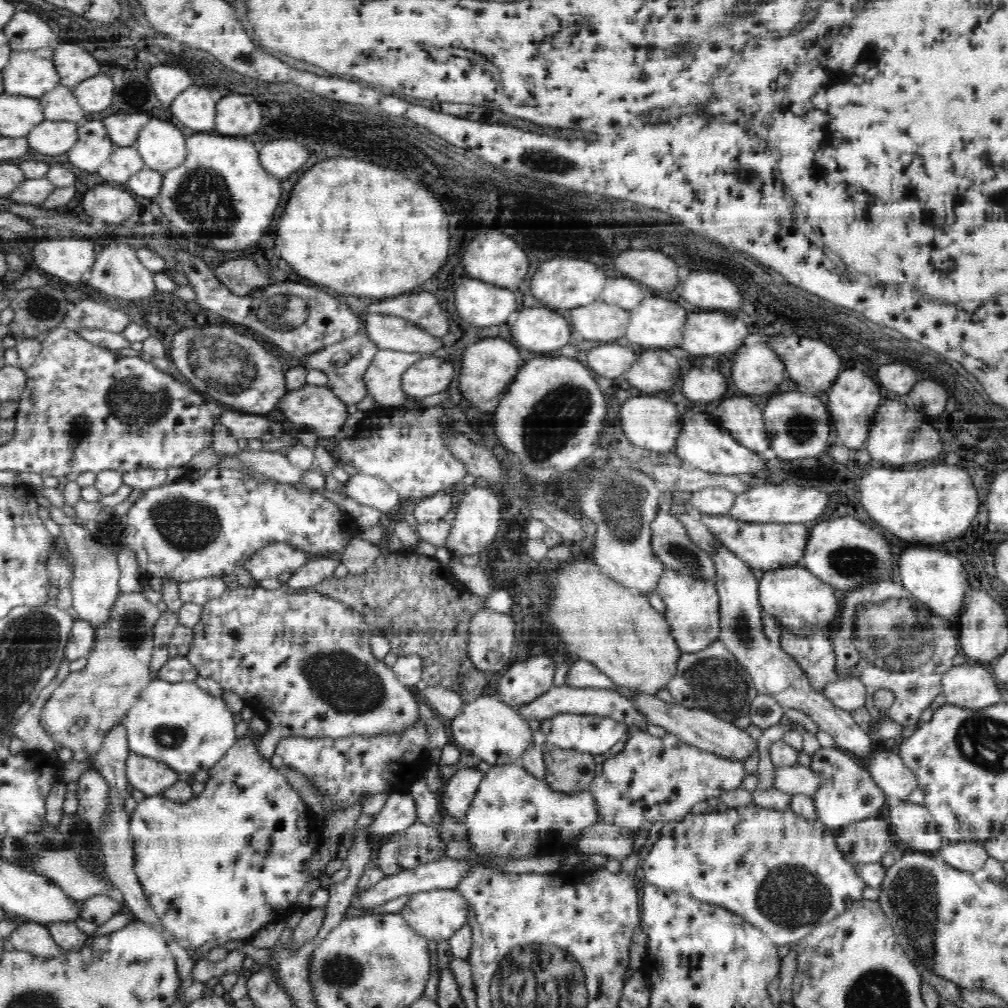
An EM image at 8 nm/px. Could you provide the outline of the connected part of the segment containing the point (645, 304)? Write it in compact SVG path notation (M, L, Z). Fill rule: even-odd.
M658 294L644 297L630 312L625 337L630 344L640 344L650 350L681 346L682 332L688 315L689 312L680 305L680 301L670 301L670 299L661 298Z

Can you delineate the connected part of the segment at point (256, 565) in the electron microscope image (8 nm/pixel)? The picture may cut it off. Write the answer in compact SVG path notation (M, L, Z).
M289 544L268 545L260 549L244 563L246 569L257 581L277 577L282 572L294 573L306 565L311 556Z

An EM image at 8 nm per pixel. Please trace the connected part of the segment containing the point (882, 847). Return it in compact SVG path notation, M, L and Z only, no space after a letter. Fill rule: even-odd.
M881 815L865 818L836 831L835 840L852 866L856 863L880 863L892 846L890 823Z

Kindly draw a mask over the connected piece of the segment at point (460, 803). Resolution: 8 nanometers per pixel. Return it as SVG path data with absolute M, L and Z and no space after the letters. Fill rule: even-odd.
M476 767L462 768L454 773L440 792L439 805L443 814L455 820L464 820L484 776Z

